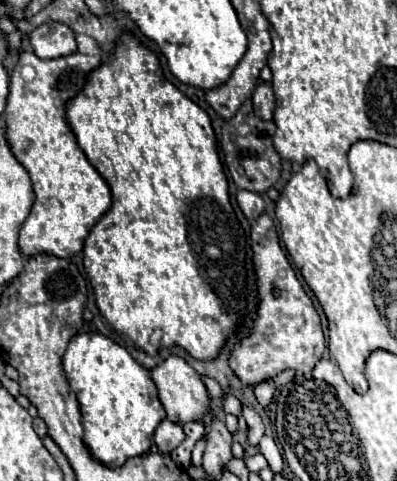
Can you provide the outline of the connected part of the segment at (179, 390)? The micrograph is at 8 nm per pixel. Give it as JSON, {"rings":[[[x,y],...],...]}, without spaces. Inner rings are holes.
{"rings":[[[170,356],[158,368],[154,368],[150,374],[152,374],[152,380],[158,386],[158,394],[160,394],[160,400],[164,404],[164,408],[166,408],[168,420],[172,420],[176,424],[186,424],[186,422],[204,420],[210,414],[208,390],[202,382],[200,374],[194,368],[190,368],[182,358]]]}

